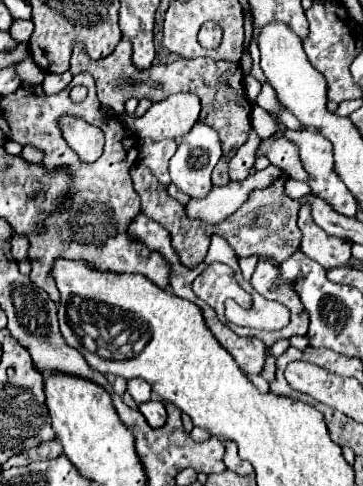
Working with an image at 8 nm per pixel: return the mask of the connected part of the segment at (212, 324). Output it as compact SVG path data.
M203 311L203 315L205 315L205 321L207 321L209 329L213 331L215 339L233 355L233 359L237 361L241 371L245 375L251 375L251 373L259 375L265 365L265 353L267 353L267 347L263 345L263 341L259 341L255 337L235 335L225 323L219 323L219 319L213 311Z

